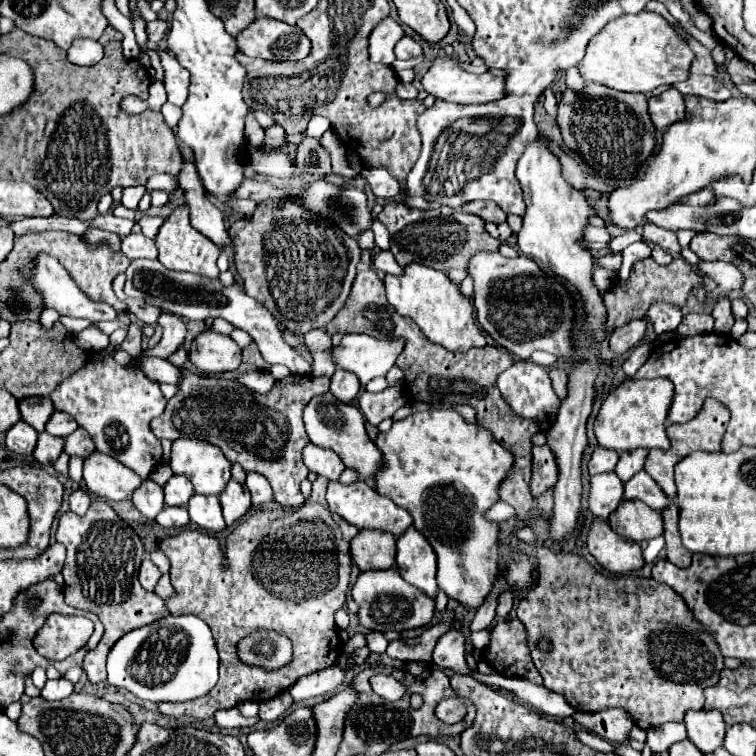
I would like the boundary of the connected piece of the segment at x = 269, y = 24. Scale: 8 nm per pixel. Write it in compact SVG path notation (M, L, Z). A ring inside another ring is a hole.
M256 19L236 41L244 55L270 61L298 61L310 53L308 37L296 25L276 19Z

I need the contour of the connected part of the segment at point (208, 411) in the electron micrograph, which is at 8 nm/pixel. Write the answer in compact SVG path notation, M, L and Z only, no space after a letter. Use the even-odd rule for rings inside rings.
M182 369L178 391L168 399L164 413L152 421L152 433L158 439L176 441L180 437L190 437L218 445L230 463L240 463L246 471L264 475L274 489L276 503L298 507L304 501L300 481L308 475L302 463L302 449L310 443L304 433L302 411L312 397L324 395L328 387L328 377L288 375L276 381L266 395L260 395L234 379L224 379L220 375L200 377Z

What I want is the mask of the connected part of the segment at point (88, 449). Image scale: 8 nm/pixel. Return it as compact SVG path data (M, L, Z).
M78 427L74 433L70 433L70 435L66 437L66 447L64 447L64 451L66 451L70 457L86 459L86 457L90 457L90 455L96 451L96 447L94 447L94 441L90 439L90 435L88 435L82 427Z

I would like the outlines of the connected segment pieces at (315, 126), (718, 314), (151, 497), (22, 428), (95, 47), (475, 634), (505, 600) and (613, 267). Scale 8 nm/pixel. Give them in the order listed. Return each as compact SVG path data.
M314 115L314 117L310 119L310 123L308 123L306 133L308 133L310 137L322 137L328 129L330 129L330 121L328 121L326 117L318 117L318 115Z
M718 299L712 311L716 325L714 325L714 333L720 335L730 335L730 329L734 325L734 317L732 317L732 307L730 307L730 299Z
M146 479L134 493L132 503L136 505L136 509L146 515L148 519L154 519L162 509L164 509L164 495L162 495L162 487L156 485L154 481Z
M18 421L16 427L12 427L6 433L6 447L22 457L30 457L38 441L38 433L24 421Z
M76 39L68 49L68 61L74 65L96 65L104 55L104 47L94 39Z
M484 629L484 631L472 631L468 635L468 639L470 639L470 643L472 643L474 649L482 651L488 645L488 629Z
M502 593L502 595L498 597L496 615L498 615L498 617L508 617L510 609L512 609L512 593Z
M613 252L599 259L598 265L617 273L622 264L621 253Z

